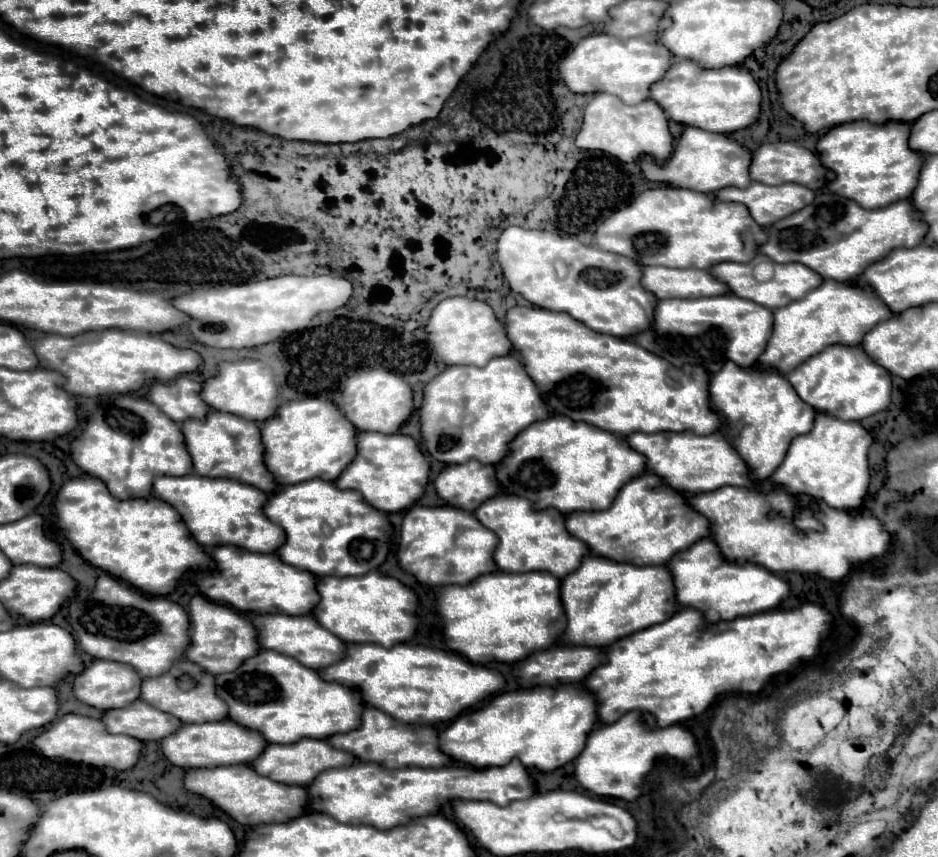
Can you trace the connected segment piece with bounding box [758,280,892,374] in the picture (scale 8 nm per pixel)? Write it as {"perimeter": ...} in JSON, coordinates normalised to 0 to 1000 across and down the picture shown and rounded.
{"perimeter":[[[878,327],[874,336],[868,336],[857,350],[846,350],[836,359],[825,362],[827,378],[817,411],[810,415],[810,429],[823,429],[832,436],[840,436],[855,425],[861,415],[876,411],[883,401],[917,401],[921,390],[936,376],[951,369],[951,362],[938,350],[938,345],[923,331],[904,331],[891,327]]]}

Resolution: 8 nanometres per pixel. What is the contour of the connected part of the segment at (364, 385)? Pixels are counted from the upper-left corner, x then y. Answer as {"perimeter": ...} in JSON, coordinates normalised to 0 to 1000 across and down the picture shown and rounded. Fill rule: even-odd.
{"perimeter":[[[384,432],[373,439],[365,453],[362,478],[384,504],[405,504],[422,506],[441,478],[441,464],[437,448],[414,432]]]}

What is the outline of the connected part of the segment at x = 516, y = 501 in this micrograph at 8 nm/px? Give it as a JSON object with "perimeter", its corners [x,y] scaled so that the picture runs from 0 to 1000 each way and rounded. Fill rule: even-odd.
{"perimeter":[[[527,579],[525,583],[518,583],[505,600],[518,616],[529,621],[533,628],[533,635],[527,644],[527,653],[535,667],[580,665],[593,670],[595,674],[601,674],[606,672],[606,667],[612,667],[618,660],[618,653],[629,644],[620,630],[606,623],[603,602],[599,597],[595,611],[593,593],[574,595],[563,581],[557,579]]]}

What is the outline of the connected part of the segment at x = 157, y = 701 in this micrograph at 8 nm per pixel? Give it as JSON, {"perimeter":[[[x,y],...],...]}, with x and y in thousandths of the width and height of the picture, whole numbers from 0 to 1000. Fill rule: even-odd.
{"perimeter":[[[192,770],[177,786],[168,791],[154,791],[149,814],[160,824],[192,838],[196,845],[232,842],[243,838],[243,824],[239,821],[239,817],[235,817],[235,812],[230,812],[230,803],[226,803],[226,793],[230,793],[230,789],[220,784],[211,775],[203,770]]]}

